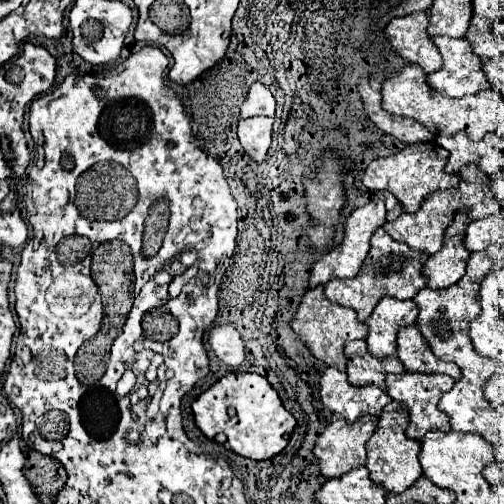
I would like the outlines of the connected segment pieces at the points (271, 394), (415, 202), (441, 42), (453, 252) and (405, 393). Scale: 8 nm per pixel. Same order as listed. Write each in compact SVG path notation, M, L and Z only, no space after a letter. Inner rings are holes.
M226 373L210 389L206 389L194 403L194 421L198 429L208 437L224 433L226 449L248 459L272 459L286 445L294 431L296 419L284 409L278 393L258 373Z
M414 143L406 145L400 153L376 159L372 161L362 177L364 187L368 189L384 189L396 195L396 199L402 203L406 213L414 213L420 207L420 201L424 201L434 189L452 189L458 187L460 175L458 173L446 173L444 165L448 161L446 149L442 149L438 143Z
M444 35L432 41L438 45L444 59L442 67L428 75L432 89L448 93L448 97L464 97L492 87L482 71L482 59L474 55L470 41Z
M460 209L454 213L454 219L446 227L442 249L436 251L434 255L430 255L424 265L424 275L428 277L428 287L442 289L442 287L456 283L464 275L470 251L464 247L462 239L464 239L464 231L466 231L468 223L470 223L470 217L468 217L466 209Z
M404 371L402 375L386 377L386 393L392 399L402 401L408 407L408 415L410 415L408 437L410 439L422 439L424 433L428 433L428 431L450 431L450 417L438 409L438 401L442 397L442 393L452 389L454 383L456 381L452 377L436 375L436 373L426 375L426 373L408 373L408 371Z

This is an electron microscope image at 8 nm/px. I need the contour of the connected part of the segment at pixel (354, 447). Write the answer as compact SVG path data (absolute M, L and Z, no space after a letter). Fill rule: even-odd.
M374 415L360 417L354 423L348 423L344 419L332 421L324 429L324 433L318 437L316 445L314 445L314 455L320 459L320 473L326 479L332 479L332 477L340 477L344 473L348 473L348 471L364 465L366 463L366 443L368 443L368 439L374 433L376 423L378 423L378 419Z

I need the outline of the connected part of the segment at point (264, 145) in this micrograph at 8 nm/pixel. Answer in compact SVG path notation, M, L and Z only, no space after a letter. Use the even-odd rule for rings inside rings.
M250 117L240 119L238 123L238 139L244 151L254 159L262 161L266 151L270 149L272 139L272 119L270 117Z

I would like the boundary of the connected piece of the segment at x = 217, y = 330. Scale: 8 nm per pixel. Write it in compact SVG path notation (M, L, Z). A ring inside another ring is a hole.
M216 325L210 329L208 335L210 347L218 355L220 361L224 361L230 367L238 367L244 361L244 339L236 331L234 325Z

